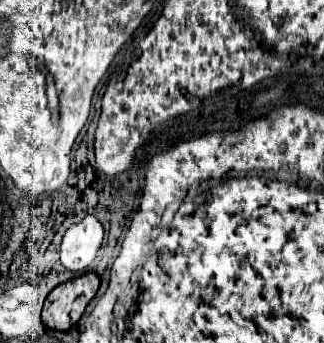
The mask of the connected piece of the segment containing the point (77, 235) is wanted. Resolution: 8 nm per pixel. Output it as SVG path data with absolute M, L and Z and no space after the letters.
M85 216L79 224L73 224L67 228L63 240L61 240L61 264L71 270L71 272L81 272L85 270L97 256L97 250L103 240L103 226L95 216Z

